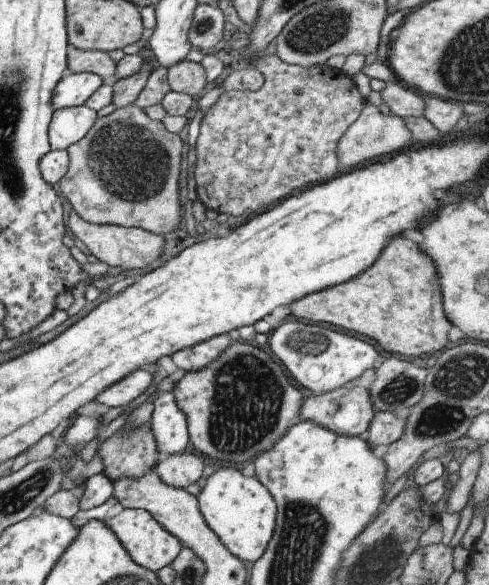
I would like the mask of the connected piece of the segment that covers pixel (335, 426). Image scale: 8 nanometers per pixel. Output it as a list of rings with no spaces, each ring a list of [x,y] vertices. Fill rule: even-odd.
[[[359,386],[350,390],[337,388],[327,393],[305,398],[299,409],[298,421],[311,421],[323,429],[329,429],[329,431],[333,431],[337,435],[345,435],[345,437],[363,437],[369,427],[369,421],[373,419],[373,413],[373,403],[371,403],[367,388]]]

